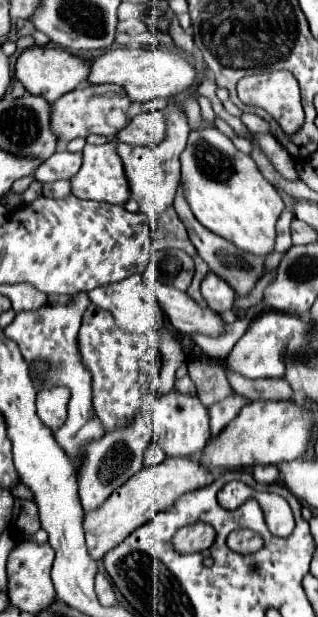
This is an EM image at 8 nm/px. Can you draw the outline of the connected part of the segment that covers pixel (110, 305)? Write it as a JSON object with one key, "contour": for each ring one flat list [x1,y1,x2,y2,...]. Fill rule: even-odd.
{"contour":[[135,274,121,282,91,290,89,298,95,306,113,312,119,328,127,328,127,332,147,332,165,326,165,316,157,300,145,296,149,292,143,286,141,274]]}

